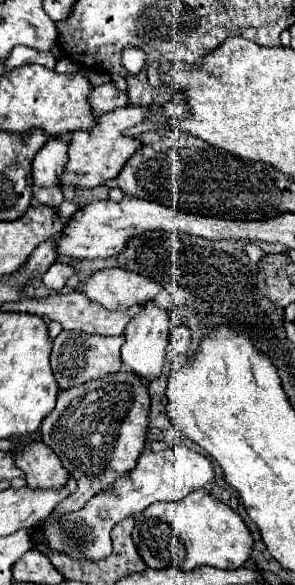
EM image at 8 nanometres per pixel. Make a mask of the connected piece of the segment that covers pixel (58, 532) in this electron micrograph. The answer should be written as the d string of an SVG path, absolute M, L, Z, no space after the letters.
M174 445L158 453L146 451L140 455L138 465L130 473L130 477L118 479L112 491L98 493L80 511L68 513L54 525L46 523L44 535L52 549L64 551L70 557L102 559L112 553L110 531L120 519L128 515L136 515L156 501L178 501L196 489L206 489L212 483L214 483L214 467L208 461L208 457L188 449L186 445Z

